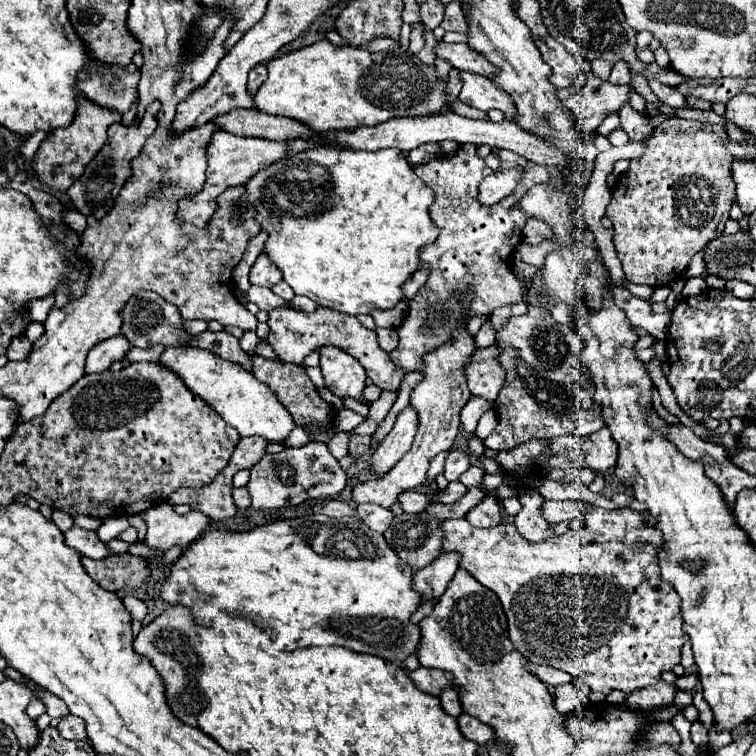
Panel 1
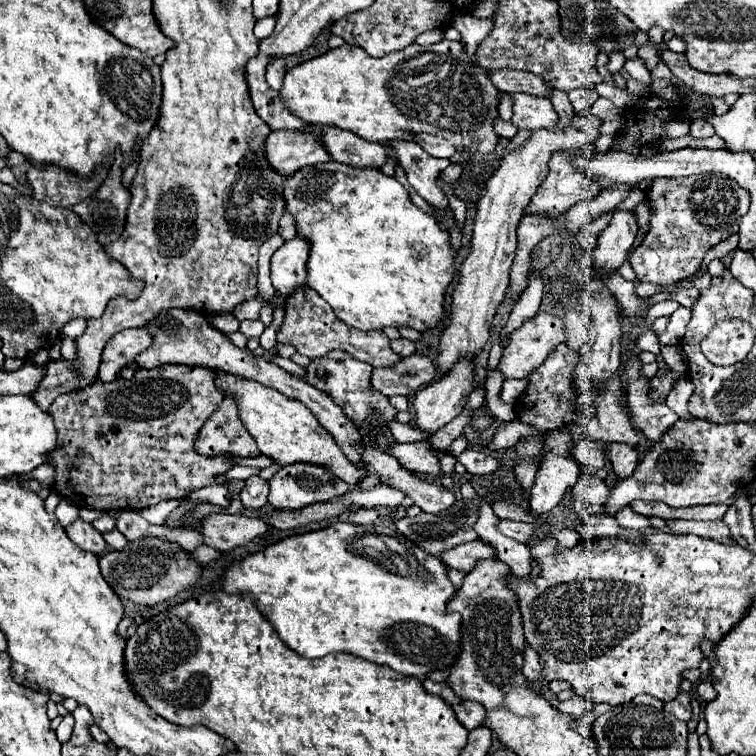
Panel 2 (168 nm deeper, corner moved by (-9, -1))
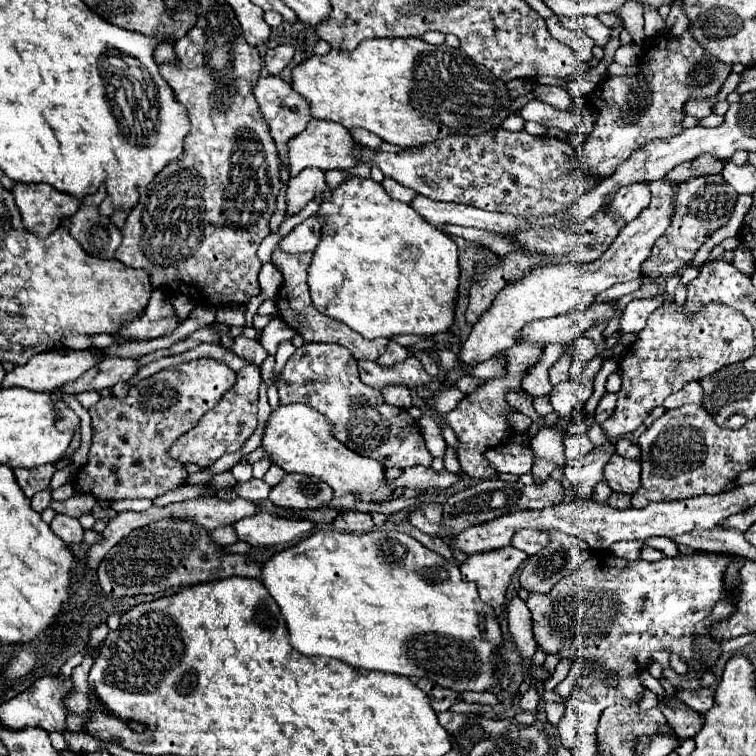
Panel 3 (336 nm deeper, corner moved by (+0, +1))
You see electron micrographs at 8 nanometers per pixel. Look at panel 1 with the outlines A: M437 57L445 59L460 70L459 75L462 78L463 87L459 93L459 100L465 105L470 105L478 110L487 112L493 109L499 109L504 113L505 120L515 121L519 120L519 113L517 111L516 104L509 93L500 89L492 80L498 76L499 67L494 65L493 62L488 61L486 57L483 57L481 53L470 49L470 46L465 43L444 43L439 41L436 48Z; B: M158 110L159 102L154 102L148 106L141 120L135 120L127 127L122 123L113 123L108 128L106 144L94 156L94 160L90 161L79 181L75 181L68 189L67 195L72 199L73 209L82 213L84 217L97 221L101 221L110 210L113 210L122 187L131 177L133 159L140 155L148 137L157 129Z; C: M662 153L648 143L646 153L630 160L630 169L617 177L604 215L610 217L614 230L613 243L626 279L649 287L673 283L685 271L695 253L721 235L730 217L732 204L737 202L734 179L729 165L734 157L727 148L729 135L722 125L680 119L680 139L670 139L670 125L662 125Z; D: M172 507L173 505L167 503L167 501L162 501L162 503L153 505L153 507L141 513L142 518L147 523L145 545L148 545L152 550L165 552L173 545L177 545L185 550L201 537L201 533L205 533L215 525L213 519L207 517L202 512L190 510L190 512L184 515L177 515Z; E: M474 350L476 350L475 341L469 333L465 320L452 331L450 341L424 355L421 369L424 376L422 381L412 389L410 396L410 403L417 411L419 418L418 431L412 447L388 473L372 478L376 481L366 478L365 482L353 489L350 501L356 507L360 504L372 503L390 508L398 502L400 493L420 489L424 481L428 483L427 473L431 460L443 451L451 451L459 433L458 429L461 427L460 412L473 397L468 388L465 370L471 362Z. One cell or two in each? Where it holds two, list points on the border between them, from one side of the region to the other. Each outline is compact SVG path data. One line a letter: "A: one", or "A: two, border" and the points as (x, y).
A: two, border (460, 72), (466, 70), (491, 79)
B: one
C: one
D: one
E: one

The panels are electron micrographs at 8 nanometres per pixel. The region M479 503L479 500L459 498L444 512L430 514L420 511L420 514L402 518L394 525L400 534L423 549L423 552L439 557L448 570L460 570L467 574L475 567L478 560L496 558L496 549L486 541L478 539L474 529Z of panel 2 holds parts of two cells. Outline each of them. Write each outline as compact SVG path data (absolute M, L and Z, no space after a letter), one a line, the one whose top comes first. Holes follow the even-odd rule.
M456 499L448 510L439 514L430 514L420 511L413 517L406 517L394 523L397 531L403 534L405 538L414 542L423 552L427 552L430 556L439 557L442 552L453 549L459 544L471 542L478 539L475 532L474 524L478 518L479 500Z
M477 539L442 552L439 558L448 570L460 570L467 574L475 567L478 560L496 558L496 549L486 541Z

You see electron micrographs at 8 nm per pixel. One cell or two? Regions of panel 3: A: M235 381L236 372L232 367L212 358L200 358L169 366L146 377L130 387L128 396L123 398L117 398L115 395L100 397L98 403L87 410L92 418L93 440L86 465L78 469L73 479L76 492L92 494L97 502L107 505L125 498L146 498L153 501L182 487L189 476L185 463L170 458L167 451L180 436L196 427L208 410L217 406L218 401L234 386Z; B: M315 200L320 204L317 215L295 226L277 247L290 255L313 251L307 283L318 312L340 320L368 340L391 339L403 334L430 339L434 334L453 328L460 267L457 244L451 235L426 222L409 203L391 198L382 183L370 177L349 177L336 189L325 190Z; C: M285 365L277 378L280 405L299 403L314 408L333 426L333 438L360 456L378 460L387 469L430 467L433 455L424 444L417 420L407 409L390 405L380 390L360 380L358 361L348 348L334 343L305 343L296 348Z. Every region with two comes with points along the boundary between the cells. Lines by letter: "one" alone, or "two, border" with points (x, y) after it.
A: one
B: two, border (316, 215), (319, 215), (323, 222), (319, 242), (313, 251)
C: one

